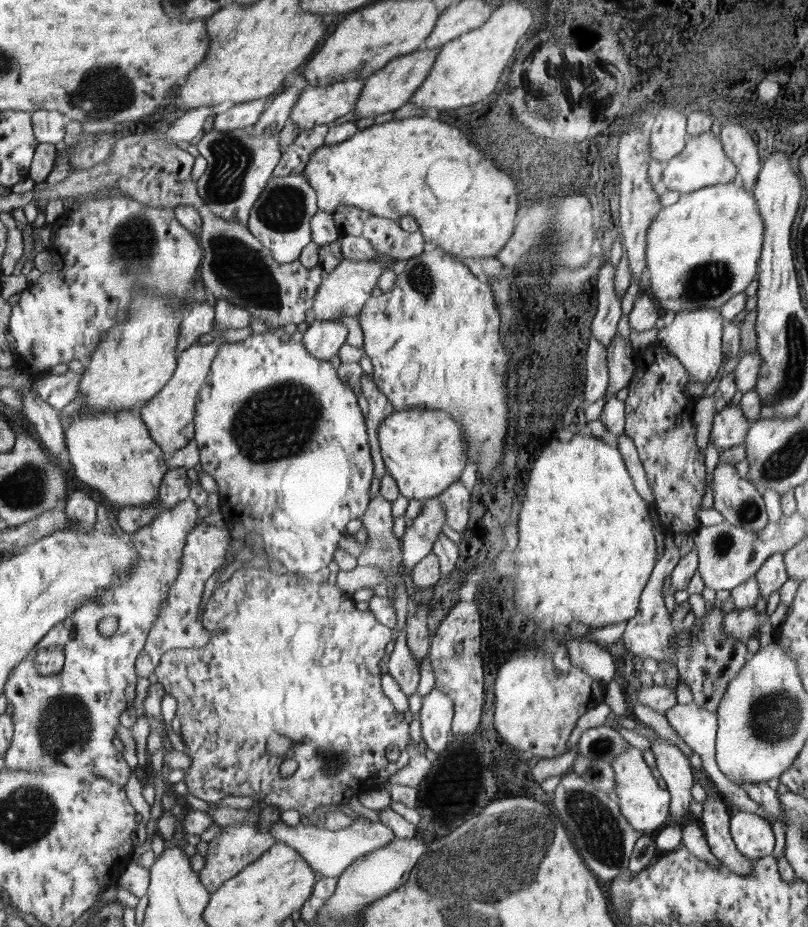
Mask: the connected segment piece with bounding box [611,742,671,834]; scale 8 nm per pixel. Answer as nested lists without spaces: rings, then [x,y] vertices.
[[[627,742],[625,751],[611,765],[616,773],[616,791],[614,792],[618,798],[618,808],[622,816],[628,820],[628,824],[634,830],[642,831],[643,834],[652,833],[652,830],[660,828],[666,822],[668,814],[671,814],[670,793],[658,786],[656,782],[658,778],[652,776],[652,769],[646,765],[642,751]]]

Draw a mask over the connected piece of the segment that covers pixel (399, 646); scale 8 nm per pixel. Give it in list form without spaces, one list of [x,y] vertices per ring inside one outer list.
[[[404,628],[394,641],[394,649],[388,660],[388,672],[398,682],[407,697],[414,694],[420,680],[420,665],[407,643],[407,630]]]

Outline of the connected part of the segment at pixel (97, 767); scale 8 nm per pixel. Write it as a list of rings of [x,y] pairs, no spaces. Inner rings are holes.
[[[188,497],[174,508],[163,510],[150,524],[132,533],[133,545],[139,554],[139,560],[131,564],[133,570],[124,578],[124,583],[115,590],[91,598],[79,610],[60,622],[33,648],[32,657],[27,657],[13,669],[4,691],[7,702],[14,708],[11,714],[14,734],[10,748],[5,753],[4,769],[26,769],[32,772],[48,766],[48,762],[62,762],[74,768],[78,768],[78,764],[84,764],[84,768],[86,766],[90,768],[88,772],[108,776],[110,784],[118,784],[124,788],[130,776],[130,766],[124,762],[125,758],[122,758],[112,740],[117,736],[116,726],[120,724],[118,722],[120,714],[133,705],[136,690],[136,658],[139,658],[140,651],[146,645],[152,623],[158,619],[161,604],[179,576],[183,546],[188,533],[197,526],[196,520],[198,520],[198,507]],[[105,616],[118,617],[118,628],[108,638],[102,636],[98,630],[99,622]],[[52,646],[60,646],[63,649],[65,654],[63,668],[58,675],[40,676],[40,672],[36,672],[34,658],[40,650]]]

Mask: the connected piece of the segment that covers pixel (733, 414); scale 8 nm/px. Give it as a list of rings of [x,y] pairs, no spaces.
[[[729,404],[718,411],[714,417],[710,443],[722,454],[734,446],[744,443],[752,423],[747,419],[743,408],[738,404]]]

